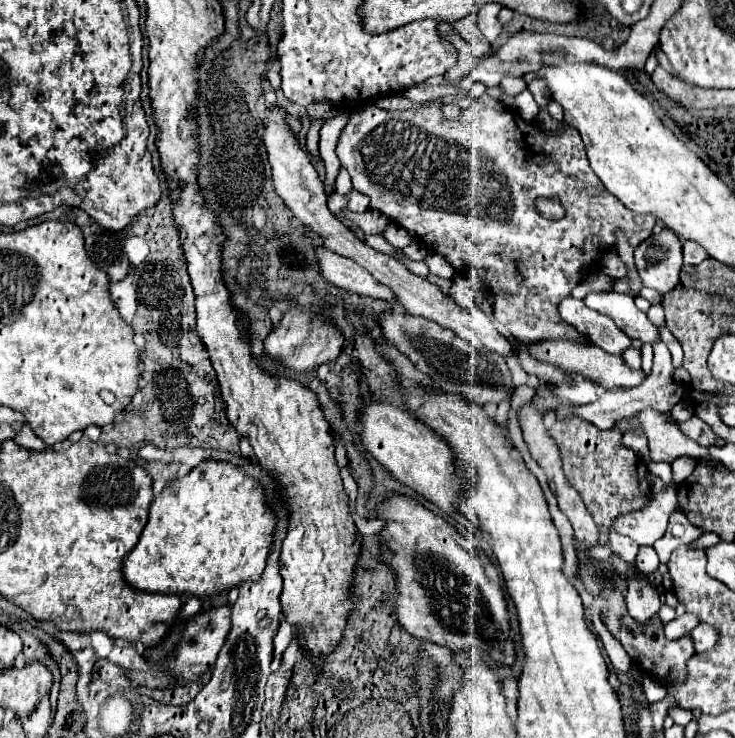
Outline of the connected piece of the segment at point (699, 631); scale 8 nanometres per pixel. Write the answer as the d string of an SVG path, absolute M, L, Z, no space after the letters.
M700 623L700 625L692 631L692 639L694 639L696 653L710 651L710 649L718 643L718 629L714 629L714 625Z

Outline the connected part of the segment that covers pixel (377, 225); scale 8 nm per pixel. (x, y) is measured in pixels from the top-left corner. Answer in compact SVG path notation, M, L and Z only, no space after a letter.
M364 211L364 213L342 213L350 221L356 221L356 225L362 229L364 235L382 235L386 227L390 225L390 219L378 211Z

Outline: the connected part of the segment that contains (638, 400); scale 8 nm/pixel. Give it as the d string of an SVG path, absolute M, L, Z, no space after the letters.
M658 341L654 345L654 367L652 367L652 373L648 375L648 379L644 379L644 383L640 383L638 387L632 387L632 389L618 387L618 389L612 389L612 391L604 391L600 401L588 403L584 407L566 407L566 405L560 405L554 411L554 415L556 415L556 419L566 419L566 417L576 415L576 417L582 417L582 419L594 423L600 429L612 429L620 419L630 417L630 415L634 415L634 413L638 413L638 411L642 411L646 407L658 409L662 413L668 413L680 401L680 397L682 397L682 391L674 383L674 367L672 367L670 351L668 351L668 347L662 341Z

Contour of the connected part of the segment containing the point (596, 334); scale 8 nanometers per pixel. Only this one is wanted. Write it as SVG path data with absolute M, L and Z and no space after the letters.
M568 297L560 303L560 315L566 323L574 325L578 333L588 335L588 341L602 347L606 353L624 353L630 347L630 339L610 321L610 317L592 311L584 301Z

